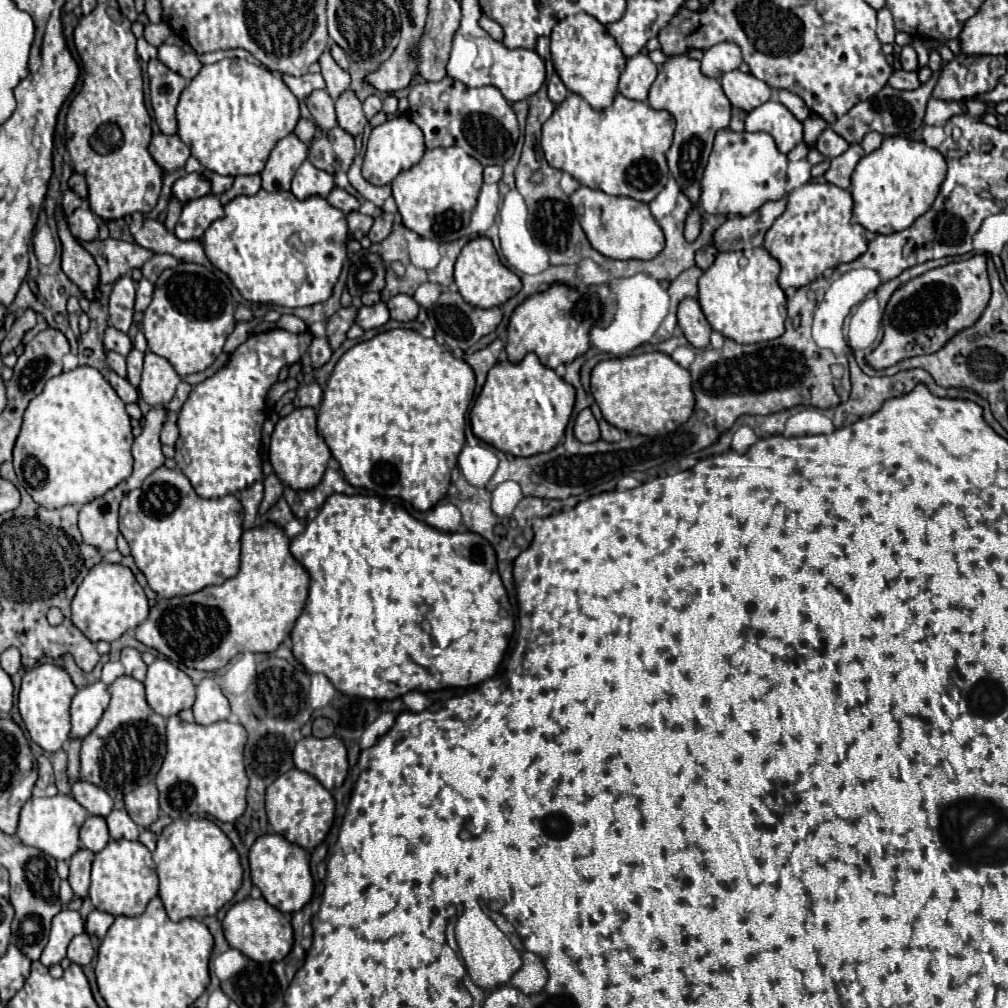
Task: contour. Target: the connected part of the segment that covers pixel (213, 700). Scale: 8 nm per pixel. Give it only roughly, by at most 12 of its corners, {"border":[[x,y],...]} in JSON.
{"border":[[202,679],[192,705],[194,721],[228,719],[230,705],[216,679]]}

